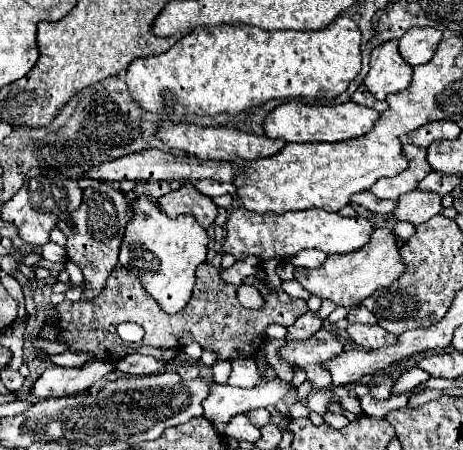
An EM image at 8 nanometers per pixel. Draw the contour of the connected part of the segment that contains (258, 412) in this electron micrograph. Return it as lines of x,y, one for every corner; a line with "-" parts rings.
256,408
256,410
250,410
246,412
246,416
250,418
250,422
254,422
256,428
262,428
270,422
270,412
266,408

